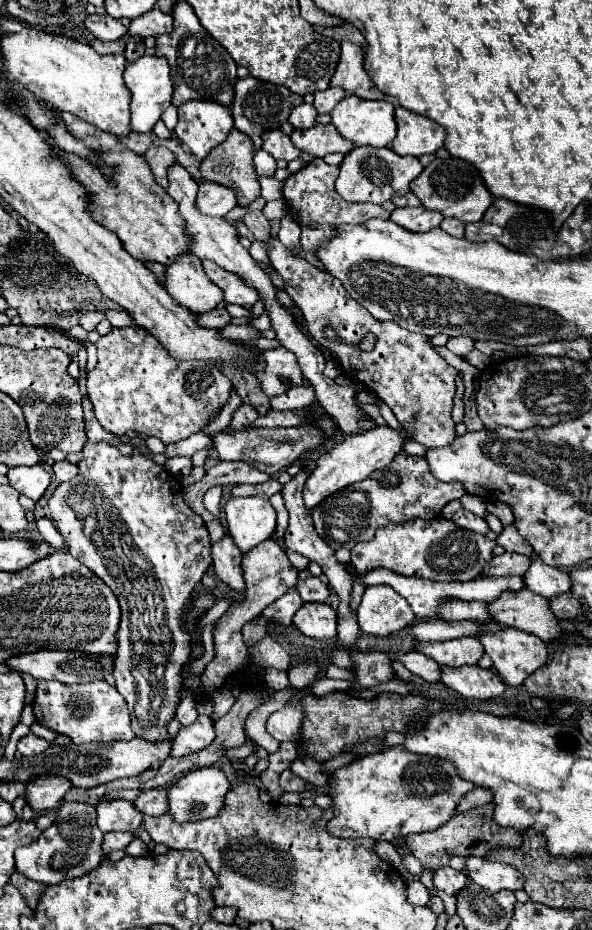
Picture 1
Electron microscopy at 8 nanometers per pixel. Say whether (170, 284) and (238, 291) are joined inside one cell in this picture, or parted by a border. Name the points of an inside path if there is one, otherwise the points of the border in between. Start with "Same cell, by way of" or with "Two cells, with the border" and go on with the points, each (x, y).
Two cells, with the border (202, 261), (205, 274), (207, 274), (207, 276), (217, 286), (219, 286), (221, 290), (223, 290), (224, 301)

